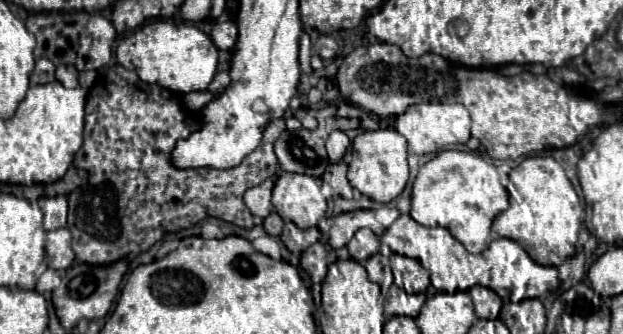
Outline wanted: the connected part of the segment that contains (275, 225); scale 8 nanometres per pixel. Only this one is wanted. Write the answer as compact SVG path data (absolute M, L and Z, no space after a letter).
M272 212L268 218L264 218L264 230L270 236L280 236L282 234L282 228L284 228L284 220L276 212Z

